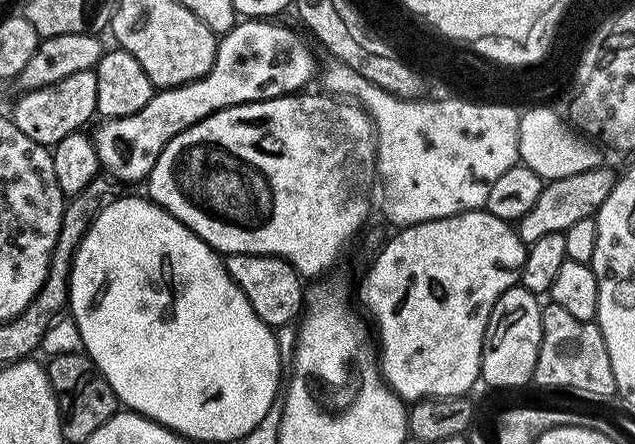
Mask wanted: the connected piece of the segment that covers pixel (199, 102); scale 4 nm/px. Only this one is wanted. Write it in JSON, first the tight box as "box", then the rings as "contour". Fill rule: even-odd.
{"box":[93,17,317,184],"contour":[[[259,17],[236,22],[234,27],[222,32],[221,38],[216,42],[215,60],[207,75],[180,87],[164,87],[156,90],[149,105],[145,105],[145,109],[141,109],[129,117],[103,119],[100,127],[93,131],[100,168],[112,180],[118,181],[120,184],[122,184],[121,182],[142,184],[153,169],[153,165],[157,165],[157,157],[161,157],[161,149],[165,149],[165,145],[169,145],[169,141],[173,141],[173,137],[177,137],[177,133],[197,125],[197,121],[201,121],[221,109],[302,92],[306,88],[303,86],[311,78],[314,80],[317,75],[315,55],[311,52],[312,44],[298,30],[295,32],[293,28],[286,27],[285,24],[279,22],[283,21],[264,21]]]}

